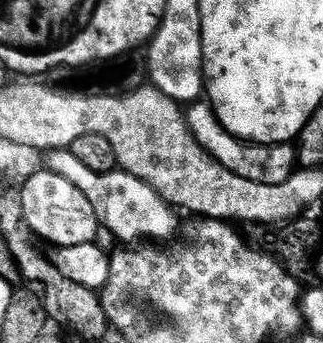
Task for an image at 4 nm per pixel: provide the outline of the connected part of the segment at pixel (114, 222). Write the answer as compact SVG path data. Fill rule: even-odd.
M54 150L45 157L45 167L52 174L66 178L76 190L84 193L84 198L92 204L98 215L98 223L106 228L118 240L126 242L142 242L145 236L155 236L162 240L170 223L174 220L175 209L162 199L162 195L152 186L148 186L127 172L115 170L108 173L97 173L90 170L74 154L68 150Z

